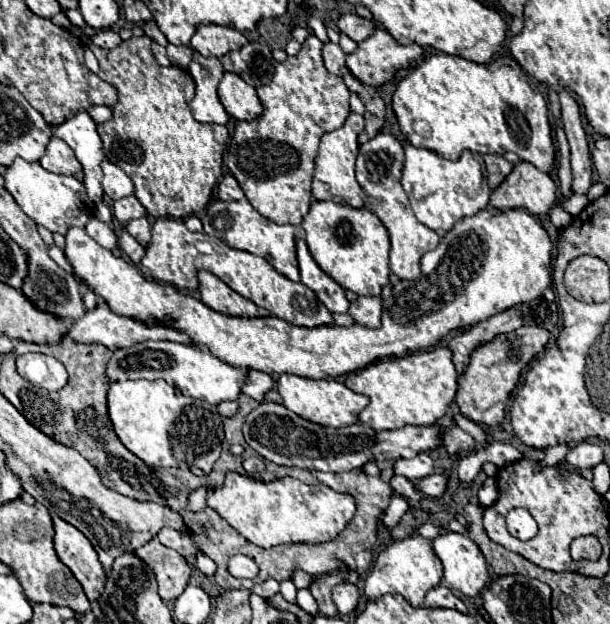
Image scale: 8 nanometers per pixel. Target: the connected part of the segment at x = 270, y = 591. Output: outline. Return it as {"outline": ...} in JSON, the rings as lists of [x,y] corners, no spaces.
{"outline":[[[267,580],[267,582],[263,582],[263,584],[259,584],[259,586],[253,588],[253,594],[259,594],[265,600],[269,600],[271,596],[275,596],[277,592],[279,592],[279,582],[275,582],[275,580]]]}

